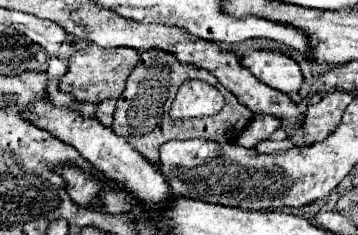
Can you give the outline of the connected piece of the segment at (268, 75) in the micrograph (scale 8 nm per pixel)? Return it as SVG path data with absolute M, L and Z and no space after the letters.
M273 49L249 51L241 59L241 65L245 65L261 83L283 93L299 91L303 83L299 65L281 51L273 51Z

